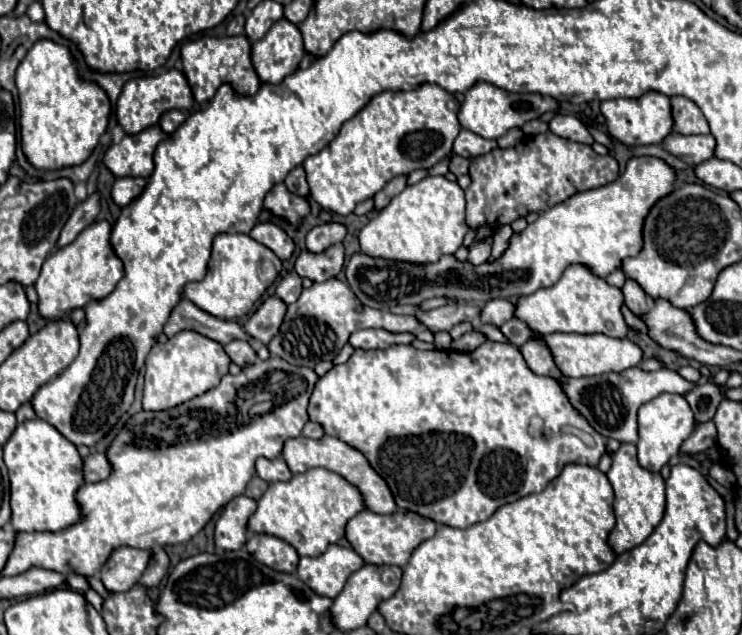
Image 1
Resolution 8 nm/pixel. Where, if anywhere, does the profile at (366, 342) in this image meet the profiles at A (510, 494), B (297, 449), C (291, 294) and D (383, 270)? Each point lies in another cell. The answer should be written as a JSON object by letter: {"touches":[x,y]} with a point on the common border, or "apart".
{"A":{"touches":[384,349]},"B":"apart","C":"apart","D":"apart"}

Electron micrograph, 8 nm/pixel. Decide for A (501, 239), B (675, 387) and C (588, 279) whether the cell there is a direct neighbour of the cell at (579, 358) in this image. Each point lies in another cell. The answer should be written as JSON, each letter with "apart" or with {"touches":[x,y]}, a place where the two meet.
{"A":"apart","B":{"touches":[600,374]},"C":{"touches":[584,334]}}

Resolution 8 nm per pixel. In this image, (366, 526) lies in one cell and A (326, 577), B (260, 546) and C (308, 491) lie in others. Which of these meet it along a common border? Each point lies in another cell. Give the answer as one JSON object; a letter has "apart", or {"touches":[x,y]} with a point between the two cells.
{"A":{"touches":[358,555]},"B":"apart","C":{"touches":[351,519]}}

